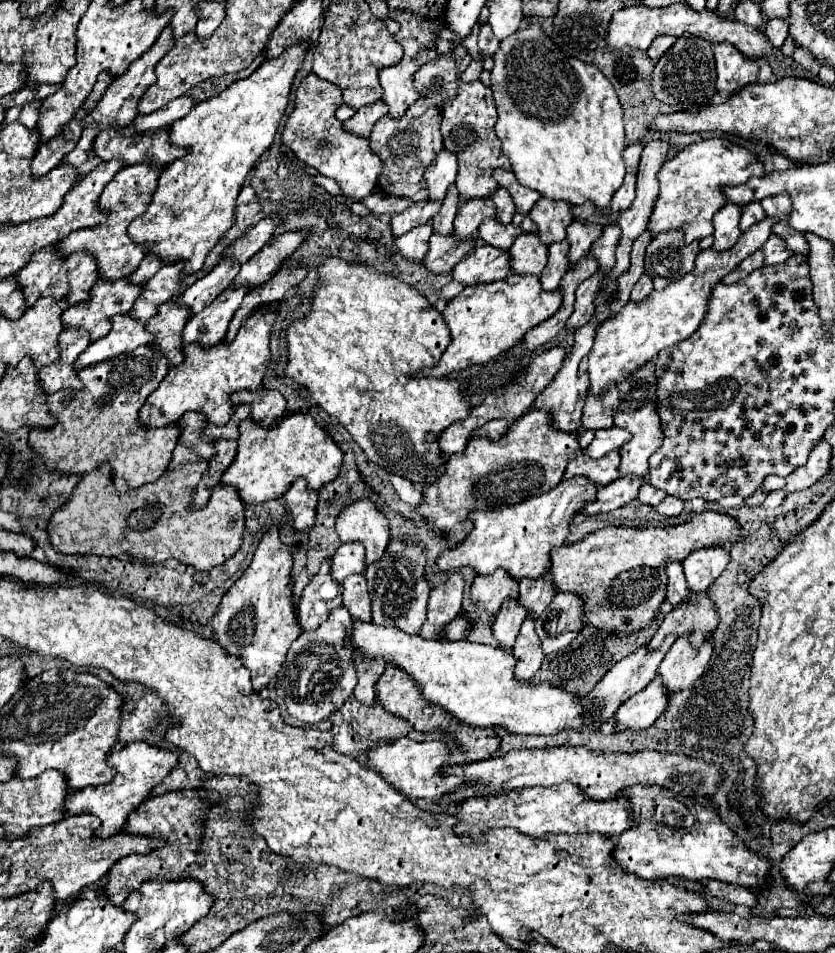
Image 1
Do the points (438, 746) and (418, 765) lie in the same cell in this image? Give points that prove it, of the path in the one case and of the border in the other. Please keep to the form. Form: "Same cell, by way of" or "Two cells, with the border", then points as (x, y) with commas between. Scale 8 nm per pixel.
Same cell, by way of (426, 753)

